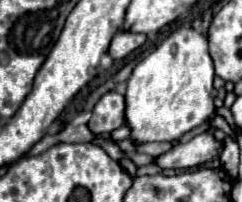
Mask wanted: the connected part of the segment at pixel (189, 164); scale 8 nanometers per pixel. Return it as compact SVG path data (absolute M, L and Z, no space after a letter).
M201 133L187 143L173 143L167 153L155 157L155 163L161 169L193 169L217 157L217 149L219 141L211 133Z

